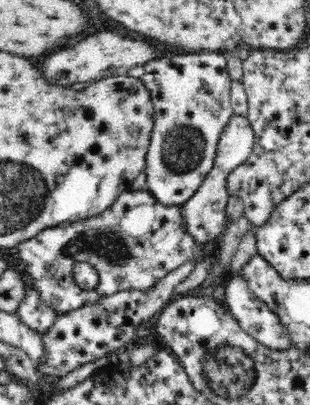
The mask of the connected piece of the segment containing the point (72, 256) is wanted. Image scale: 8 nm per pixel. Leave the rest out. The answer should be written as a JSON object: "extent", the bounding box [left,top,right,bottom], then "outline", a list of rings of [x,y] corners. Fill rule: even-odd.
{"extent":[16,188,200,314],"outline":[[[128,188],[114,200],[112,206],[100,214],[82,218],[76,222],[63,223],[45,228],[30,240],[22,242],[16,251],[24,262],[24,272],[33,280],[34,287],[42,300],[56,312],[63,314],[78,310],[86,305],[95,305],[103,297],[109,297],[122,291],[146,291],[153,289],[173,270],[185,262],[194,260],[194,254],[200,243],[187,231],[181,205],[166,206],[158,202],[154,195],[145,189]],[[74,263],[90,263],[98,273],[99,284],[92,290],[84,290],[74,283],[72,268]]]}

